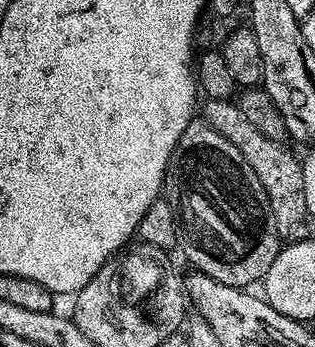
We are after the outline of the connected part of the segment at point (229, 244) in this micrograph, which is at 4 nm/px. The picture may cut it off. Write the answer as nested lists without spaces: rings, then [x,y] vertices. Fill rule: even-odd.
[[[205,119],[191,120],[190,125],[184,127],[184,135],[180,135],[166,168],[164,197],[178,216],[180,250],[197,272],[237,289],[254,287],[258,280],[261,282],[267,276],[280,250],[276,219],[272,219],[268,195],[260,179],[256,179],[256,171],[248,167],[248,159],[244,159],[244,155],[240,155],[240,151],[236,151],[236,147]]]

